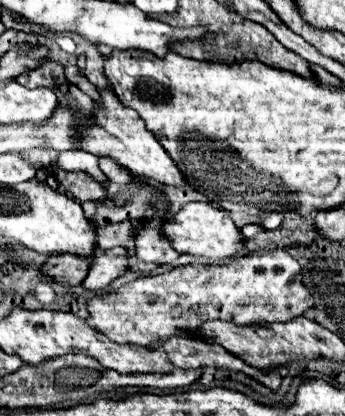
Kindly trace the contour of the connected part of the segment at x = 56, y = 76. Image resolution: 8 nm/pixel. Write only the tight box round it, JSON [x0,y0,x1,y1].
[16,62,68,92]

